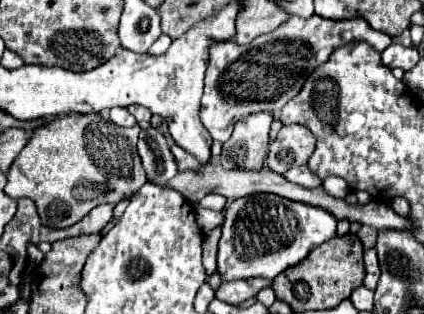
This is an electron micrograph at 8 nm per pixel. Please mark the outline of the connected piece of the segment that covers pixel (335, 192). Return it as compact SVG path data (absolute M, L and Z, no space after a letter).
M327 178L327 180L323 180L321 186L329 196L335 196L335 198L345 198L349 194L349 186L341 178Z

